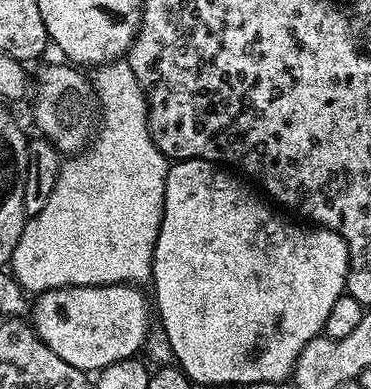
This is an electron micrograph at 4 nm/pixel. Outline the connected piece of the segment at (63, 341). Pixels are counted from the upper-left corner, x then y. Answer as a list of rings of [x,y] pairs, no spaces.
[[[112,283],[109,287],[60,287],[42,291],[31,303],[31,326],[67,365],[86,373],[102,371],[115,361],[134,358],[150,334],[151,303],[140,286]]]

